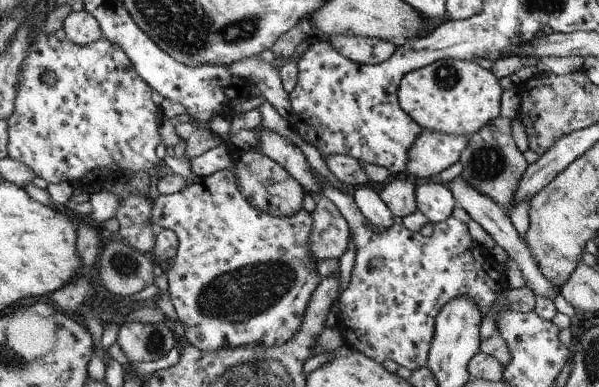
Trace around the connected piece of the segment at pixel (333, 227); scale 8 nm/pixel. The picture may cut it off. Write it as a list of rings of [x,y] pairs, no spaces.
[[[321,196],[316,202],[316,208],[311,213],[313,219],[313,230],[310,234],[310,249],[316,262],[321,259],[339,259],[349,246],[350,226],[345,220],[344,214],[337,205],[325,196]]]

